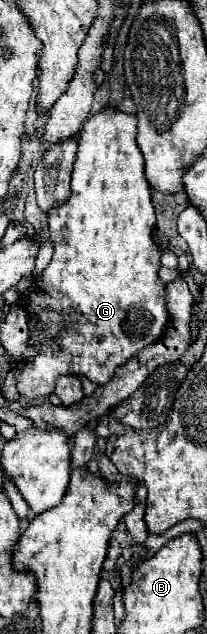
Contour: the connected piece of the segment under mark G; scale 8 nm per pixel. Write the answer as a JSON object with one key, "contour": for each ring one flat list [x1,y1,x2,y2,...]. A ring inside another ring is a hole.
{"contour":[[104,109,98,115,94,115,88,123,84,123,84,129,80,131,78,137,78,153,76,153,76,161,74,161,74,171,72,171,72,187,70,187,70,197,62,203,56,205,54,209,50,209,48,213,48,237,54,245,54,257,48,263,48,267,42,271,40,277,36,277,30,285,30,289,26,291,24,299,18,301,18,305,22,305,28,313,28,325,30,325,30,337,28,337,28,347,34,347,38,351,38,355,34,359,26,359,26,363,18,369,16,375,16,387,20,397,26,399,48,399,54,393,56,387,56,379,62,375,74,375,74,377,86,377,96,385,104,385,112,379,114,371,124,365,126,361,130,361,132,357,136,357,138,351,142,351,144,347,156,343,164,331,166,325,170,323,172,315,168,313,166,307,166,287,164,281,158,277,158,269,160,269,160,247,154,241,154,229,156,229,156,213,152,207,152,197,150,197,150,185,144,177,144,157,136,145,136,117,134,115,124,115,120,111,114,109]]}

